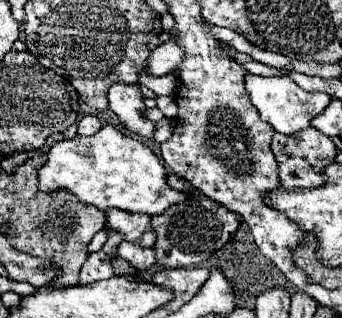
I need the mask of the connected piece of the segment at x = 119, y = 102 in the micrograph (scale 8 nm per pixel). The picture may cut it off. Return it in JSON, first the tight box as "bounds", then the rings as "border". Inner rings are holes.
{"bounds":[107,84,153,138],"border":[[[113,84],[107,92],[109,108],[119,116],[119,120],[135,134],[153,138],[153,122],[143,116],[145,104],[139,84]]]}

